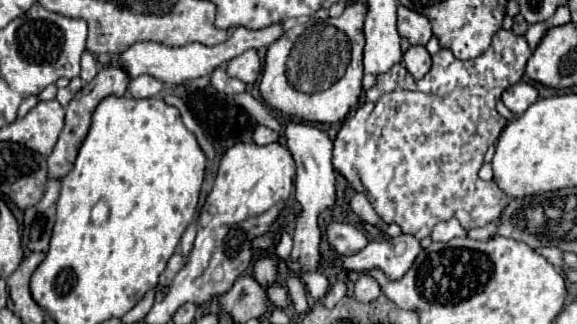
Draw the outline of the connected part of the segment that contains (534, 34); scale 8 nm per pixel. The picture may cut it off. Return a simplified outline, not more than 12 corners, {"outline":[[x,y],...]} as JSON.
{"outline":[[550,21],[528,25],[526,41],[534,49]]}

